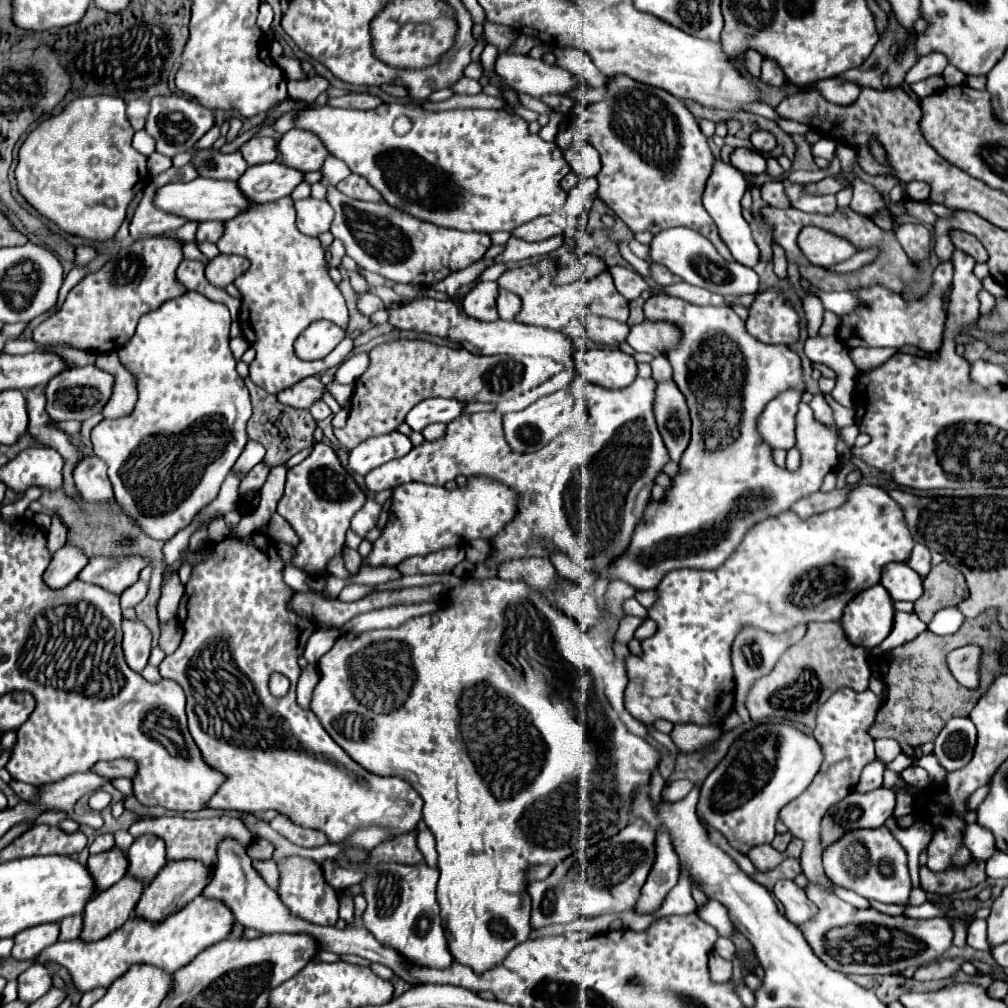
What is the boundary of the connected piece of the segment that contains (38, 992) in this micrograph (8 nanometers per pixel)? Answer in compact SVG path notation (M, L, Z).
M31 965L27 971L23 971L17 979L17 991L19 1001L31 1003L37 1001L49 987L51 987L51 973L43 965Z

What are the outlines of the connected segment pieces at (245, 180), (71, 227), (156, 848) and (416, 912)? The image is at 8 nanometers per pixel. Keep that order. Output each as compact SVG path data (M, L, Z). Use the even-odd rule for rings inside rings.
M273 161L247 167L247 171L239 177L237 185L249 201L271 203L291 195L301 179L303 173L297 173L297 169L289 169L279 161Z
M77 97L59 115L43 119L19 147L17 189L61 231L91 243L109 241L135 193L149 183L147 157L131 145L134 133L119 97Z
M145 835L135 839L135 843L127 851L129 867L127 877L135 877L143 885L149 885L159 869L165 865L165 843L159 837Z
M379 863L369 867L367 879L361 883L367 891L367 909L363 913L363 925L373 937L409 961L411 965L429 967L429 969L447 969L453 963L453 957L447 949L445 931L441 927L439 905L435 899L439 871L419 865L395 865Z

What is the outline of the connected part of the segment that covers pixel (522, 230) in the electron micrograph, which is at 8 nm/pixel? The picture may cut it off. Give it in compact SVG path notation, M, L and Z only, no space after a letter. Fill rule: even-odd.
M551 213L545 217L537 217L533 221L527 221L525 225L513 229L511 235L533 243L533 241L543 241L553 235L559 235L563 233L563 229L565 229L565 217L561 213Z

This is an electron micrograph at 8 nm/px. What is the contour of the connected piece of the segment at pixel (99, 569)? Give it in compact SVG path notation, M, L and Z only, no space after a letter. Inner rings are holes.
M95 557L77 575L81 581L99 585L111 593L123 593L139 577L139 571L147 565L143 557Z

